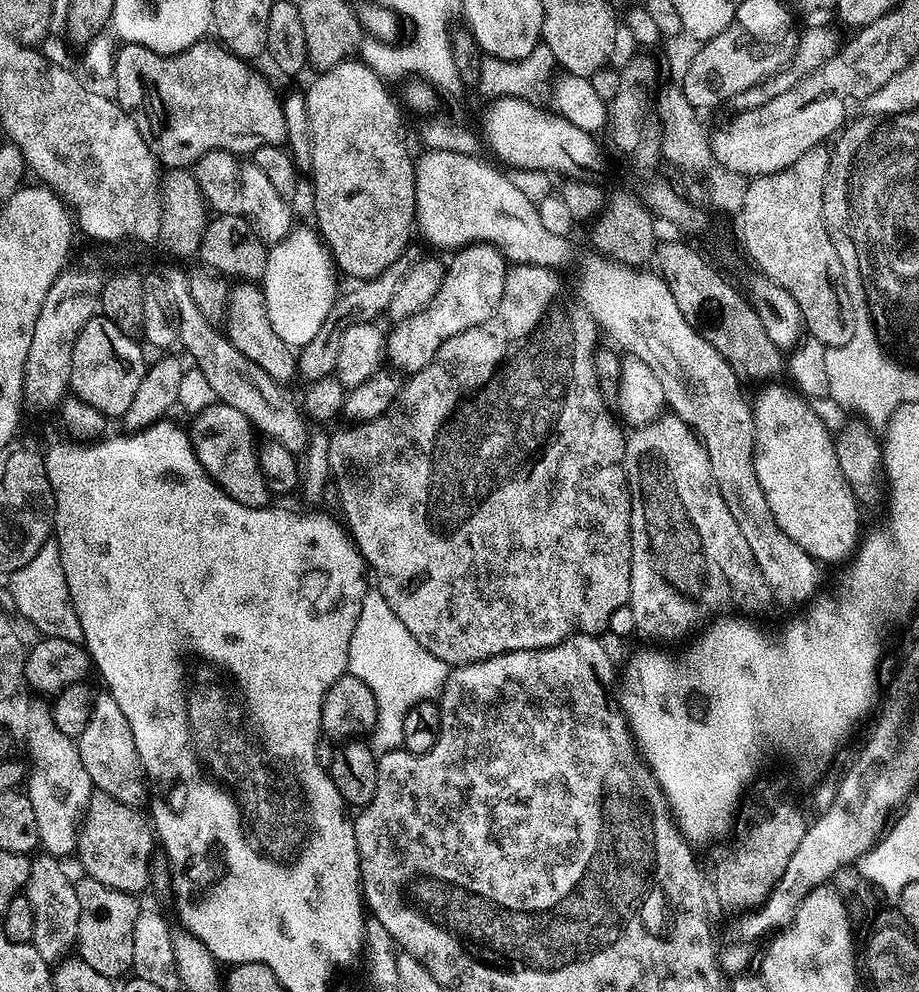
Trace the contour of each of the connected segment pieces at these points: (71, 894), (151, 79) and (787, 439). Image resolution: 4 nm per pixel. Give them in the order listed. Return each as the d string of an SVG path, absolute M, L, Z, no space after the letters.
M40 854L32 860L32 869L26 895L30 902L30 910L34 910L34 938L32 945L42 954L42 958L55 966L73 951L77 943L78 934L78 894L73 877L68 877L68 872L55 857L49 854Z
M203 38L197 41L196 44L189 46L182 52L176 55L161 56L158 53L152 52L146 46L121 43L114 52L114 85L116 84L116 92L114 91L114 99L117 104L121 104L126 111L134 118L134 122L138 126L138 130L142 134L142 138L146 142L146 146L150 146L150 150L156 156L157 161L165 169L169 168L186 168L191 169L196 161L202 159L213 148L220 148L223 152L233 154L251 154L263 144L278 144L283 145L288 139L288 131L286 130L286 118L284 117L284 105L281 97L276 97L276 92L251 68L247 59L241 58L228 51L223 44L213 42L211 39Z
M772 382L754 400L756 477L770 502L770 514L788 537L817 562L844 560L855 553L861 539L857 497L848 485L836 457L836 441L824 420L800 392Z

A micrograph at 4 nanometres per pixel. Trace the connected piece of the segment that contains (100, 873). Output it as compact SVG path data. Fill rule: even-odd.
M96 792L88 804L88 811L84 813L75 855L80 856L83 871L98 882L114 890L140 894L148 884L152 840L154 844L153 825L141 809L126 806L104 792Z

